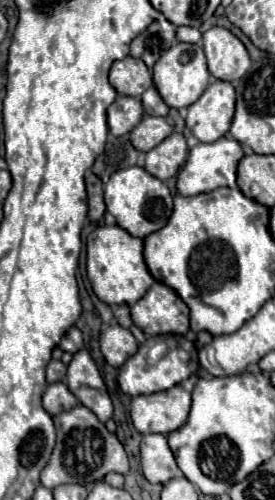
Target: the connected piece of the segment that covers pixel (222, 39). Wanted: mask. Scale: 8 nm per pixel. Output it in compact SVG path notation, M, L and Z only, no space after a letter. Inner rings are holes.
M211 27L203 33L203 51L209 71L217 79L237 81L251 67L245 45L225 27Z

